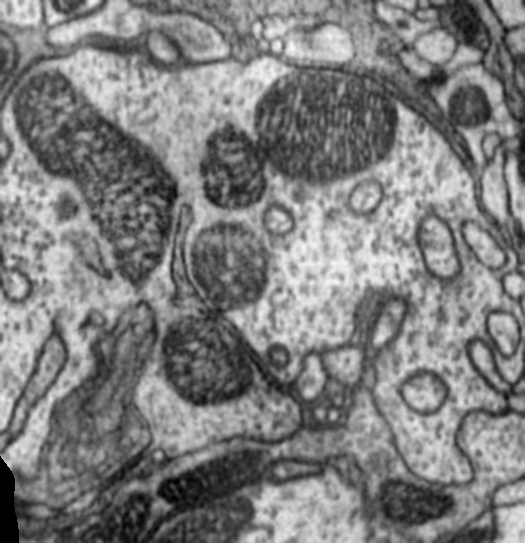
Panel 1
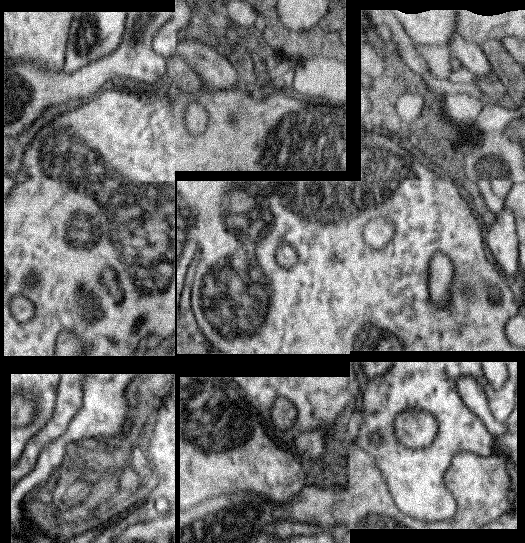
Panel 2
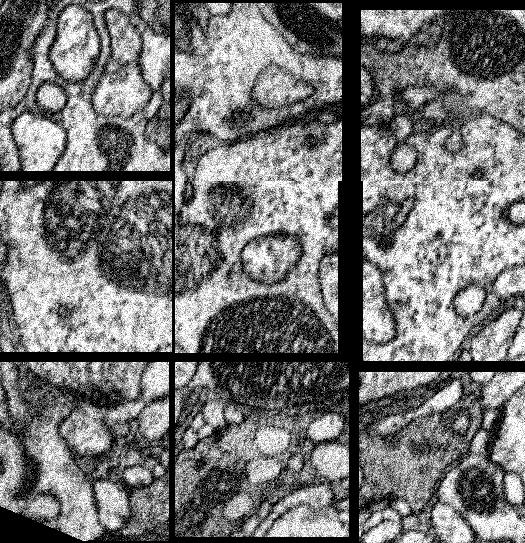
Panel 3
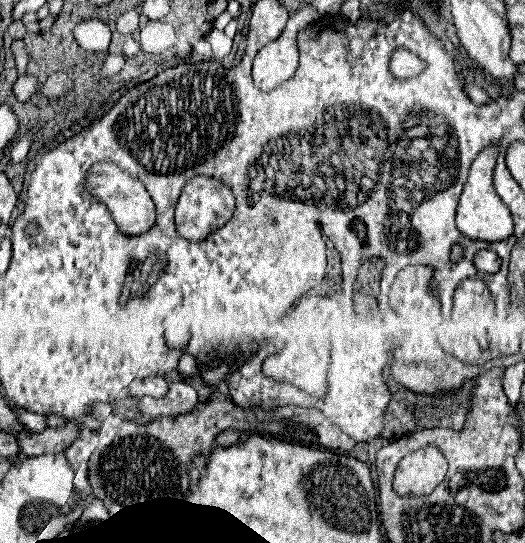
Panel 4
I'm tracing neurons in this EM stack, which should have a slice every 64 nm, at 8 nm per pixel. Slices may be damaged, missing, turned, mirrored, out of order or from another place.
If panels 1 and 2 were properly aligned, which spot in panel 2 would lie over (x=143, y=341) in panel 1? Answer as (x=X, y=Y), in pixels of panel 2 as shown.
(x=154, y=389)

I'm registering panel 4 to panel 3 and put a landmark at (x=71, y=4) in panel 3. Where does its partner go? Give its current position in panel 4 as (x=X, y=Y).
(x=519, y=355)

